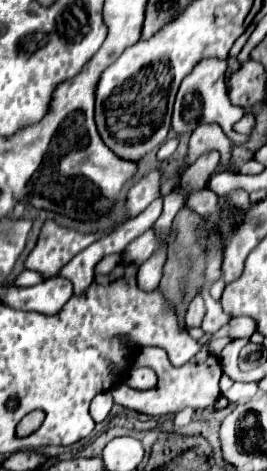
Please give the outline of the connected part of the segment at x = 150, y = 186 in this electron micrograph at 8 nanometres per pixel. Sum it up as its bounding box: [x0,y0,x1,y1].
[128,172,160,218]

